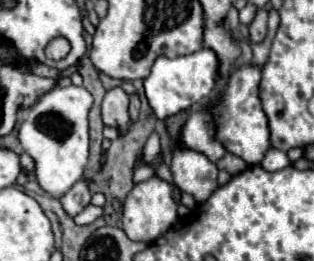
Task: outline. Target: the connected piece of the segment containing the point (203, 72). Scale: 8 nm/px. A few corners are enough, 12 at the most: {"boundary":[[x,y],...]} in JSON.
{"boundary":[[202,48],[160,56],[144,80],[158,120],[202,104],[220,60]]}

